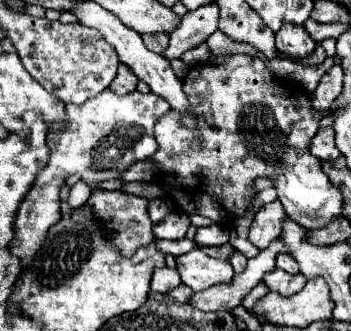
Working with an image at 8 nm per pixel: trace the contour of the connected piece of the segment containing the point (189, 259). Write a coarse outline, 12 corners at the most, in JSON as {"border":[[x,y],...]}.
{"border":[[198,247],[176,257],[176,269],[192,291],[234,277],[230,261]]}

